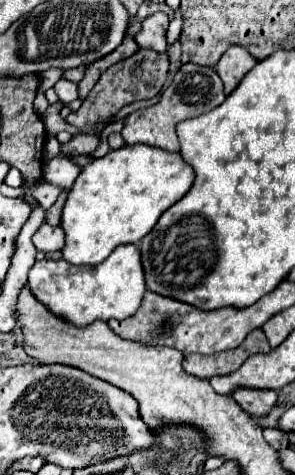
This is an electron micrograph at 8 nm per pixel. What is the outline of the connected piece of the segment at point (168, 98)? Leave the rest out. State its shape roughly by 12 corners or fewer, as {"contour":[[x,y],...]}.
{"contour":[[186,63],[160,101],[124,119],[126,145],[176,153],[176,123],[224,101],[210,67]]}

